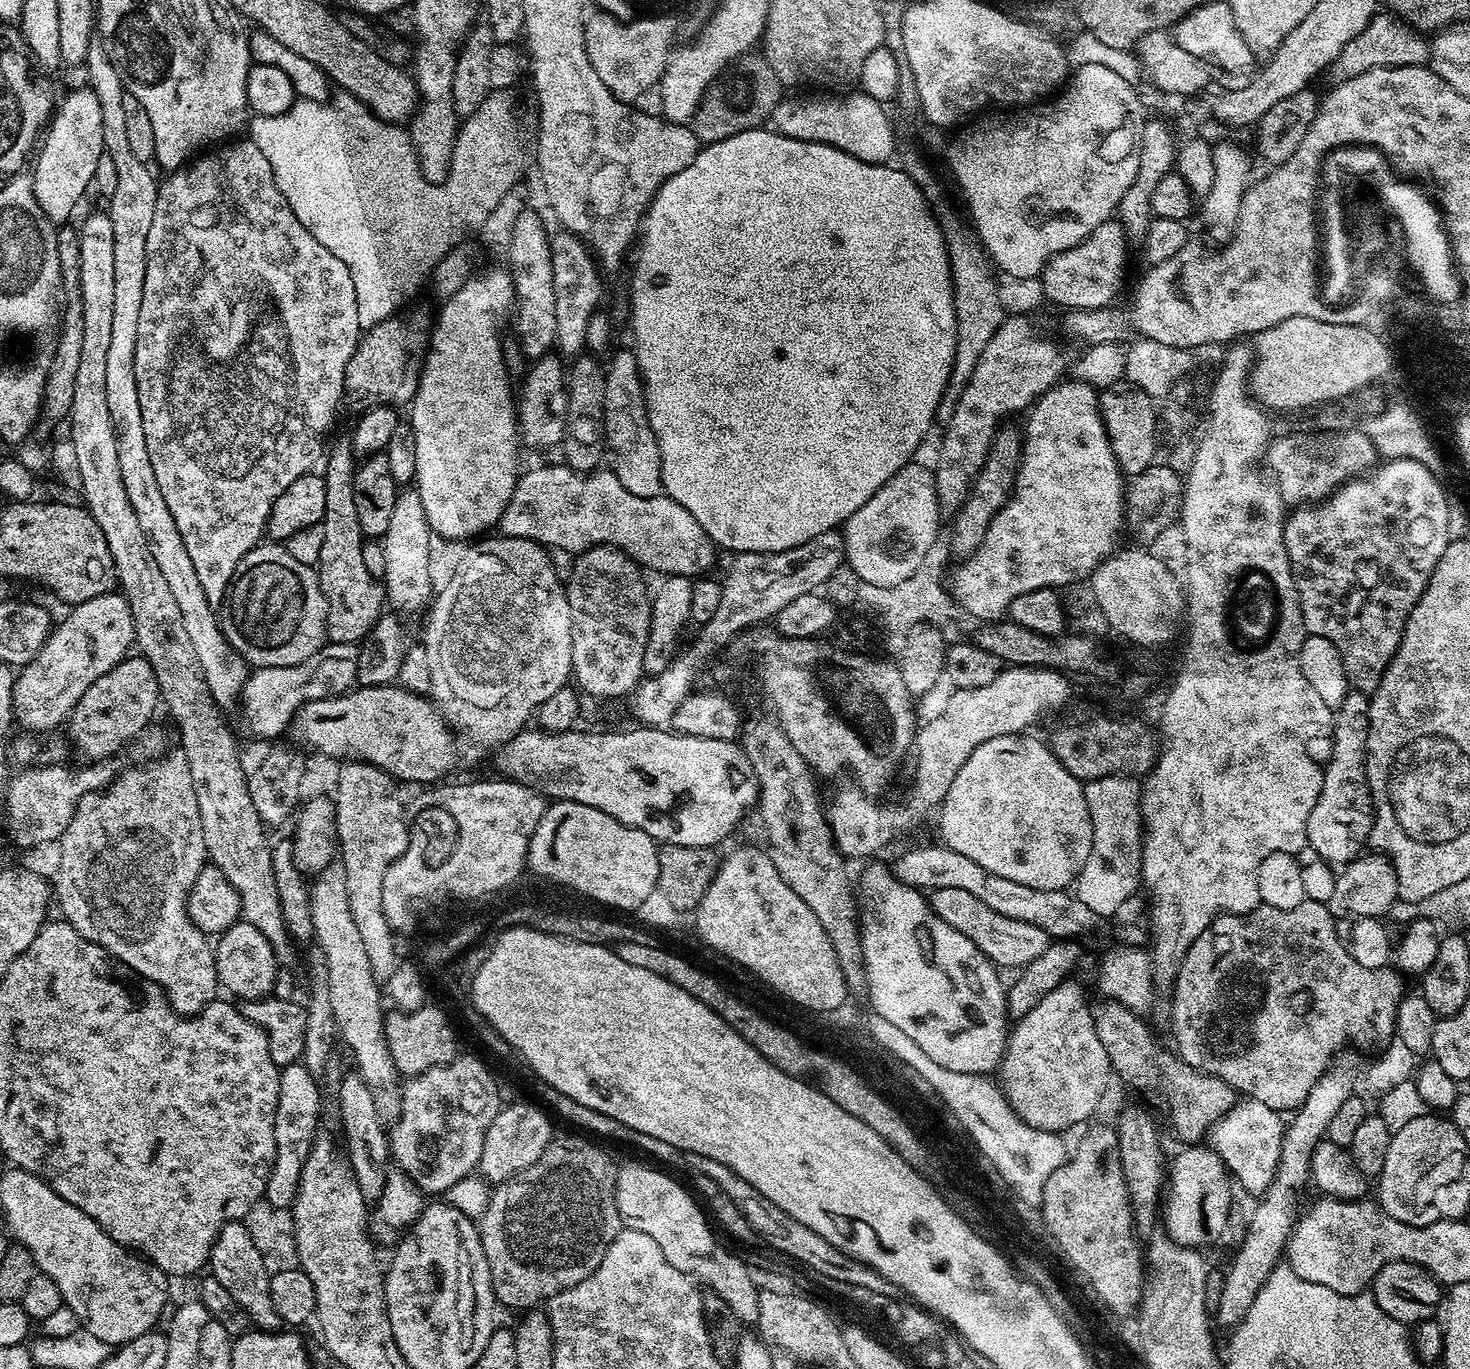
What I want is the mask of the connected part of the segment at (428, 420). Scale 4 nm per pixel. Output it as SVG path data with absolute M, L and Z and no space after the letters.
M500 266L476 274L464 280L465 284L441 306L440 317L435 317L420 385L410 403L410 425L416 443L414 484L422 498L422 510L426 510L429 528L444 540L471 541L484 534L479 532L495 529L514 494L518 479L518 412L514 407L514 388L512 390L508 385L510 373L504 363L504 344L499 328L500 316L507 312L509 315L514 308L516 295L512 273L507 267Z

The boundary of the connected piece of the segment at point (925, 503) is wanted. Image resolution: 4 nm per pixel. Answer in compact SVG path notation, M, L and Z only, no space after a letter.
M910 462L866 506L858 506L858 510L844 521L842 531L844 534L844 558L854 573L858 574L861 584L870 586L898 586L898 582L906 582L914 573L921 571L925 567L924 559L928 556L928 550L935 546L936 535L940 532L940 520L942 513L938 494L936 493L936 477L931 467L923 468L917 462Z

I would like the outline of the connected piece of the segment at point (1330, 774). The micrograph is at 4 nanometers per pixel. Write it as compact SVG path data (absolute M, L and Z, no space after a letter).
M1353 688L1349 689L1340 706L1335 709L1330 735L1332 735L1330 760L1325 765L1322 790L1319 791L1318 801L1314 804L1307 823L1307 847L1310 850L1312 848L1321 861L1332 866L1345 866L1358 858L1363 853L1364 844L1366 846L1369 843L1375 815L1368 776L1365 774L1366 738L1369 737L1369 697L1367 693Z

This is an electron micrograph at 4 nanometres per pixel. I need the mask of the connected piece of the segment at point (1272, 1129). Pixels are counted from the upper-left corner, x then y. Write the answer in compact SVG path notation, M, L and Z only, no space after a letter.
M1241 1099L1210 1131L1210 1147L1228 1167L1231 1179L1248 1192L1264 1194L1273 1187L1286 1127L1281 1113L1257 1100Z

